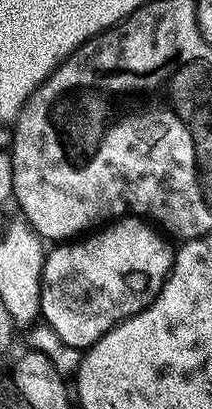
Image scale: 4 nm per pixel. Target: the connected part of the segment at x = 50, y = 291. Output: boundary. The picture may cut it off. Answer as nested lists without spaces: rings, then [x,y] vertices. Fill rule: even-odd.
[[[126,215],[114,220],[111,227],[50,248],[45,255],[41,276],[40,320],[49,325],[63,343],[82,351],[88,350],[107,331],[114,329],[117,322],[134,317],[152,303],[173,268],[175,249],[168,243],[170,244],[148,220]]]

